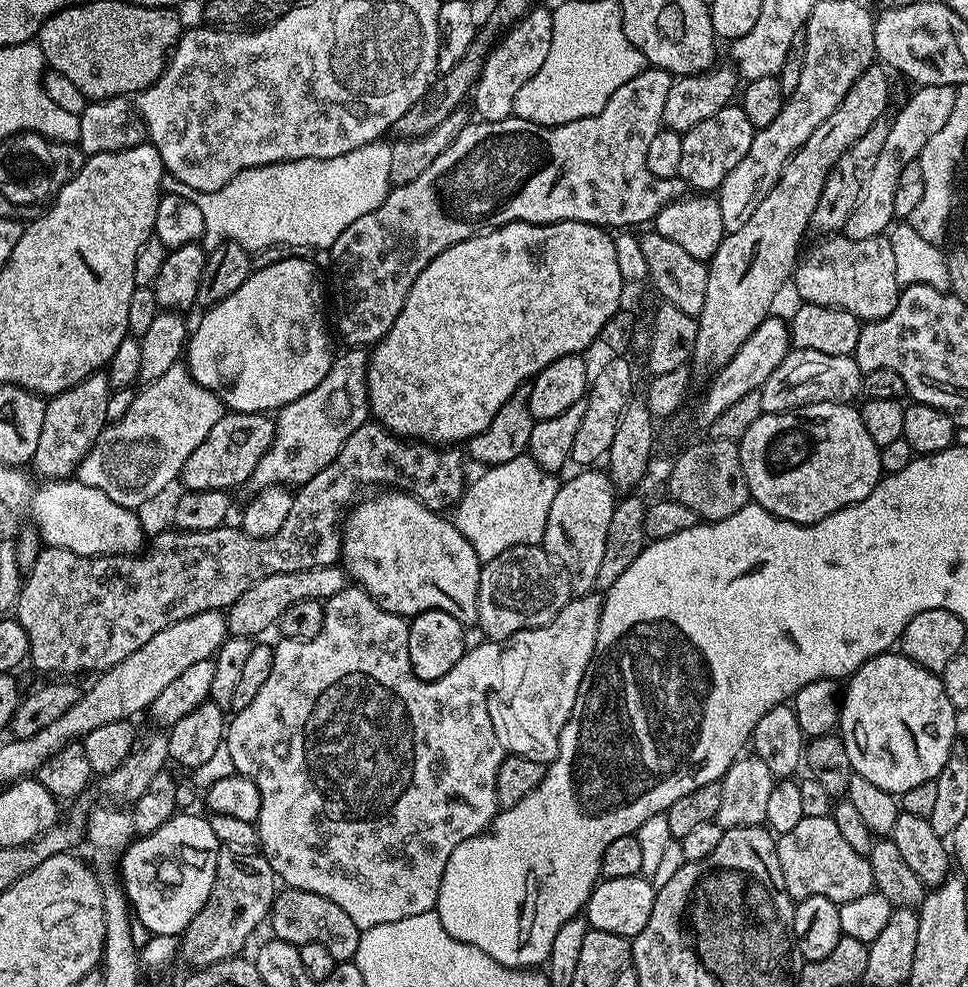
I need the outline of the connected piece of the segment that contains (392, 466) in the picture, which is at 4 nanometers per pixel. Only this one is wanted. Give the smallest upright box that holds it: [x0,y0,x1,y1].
[14,422,466,678]

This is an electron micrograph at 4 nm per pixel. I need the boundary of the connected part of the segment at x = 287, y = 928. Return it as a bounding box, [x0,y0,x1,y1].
[270,887,362,962]

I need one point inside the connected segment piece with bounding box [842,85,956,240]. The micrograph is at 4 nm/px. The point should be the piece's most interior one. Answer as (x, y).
(925, 113)

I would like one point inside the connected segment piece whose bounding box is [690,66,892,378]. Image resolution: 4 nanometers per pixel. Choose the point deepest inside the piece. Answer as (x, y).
(750, 267)

